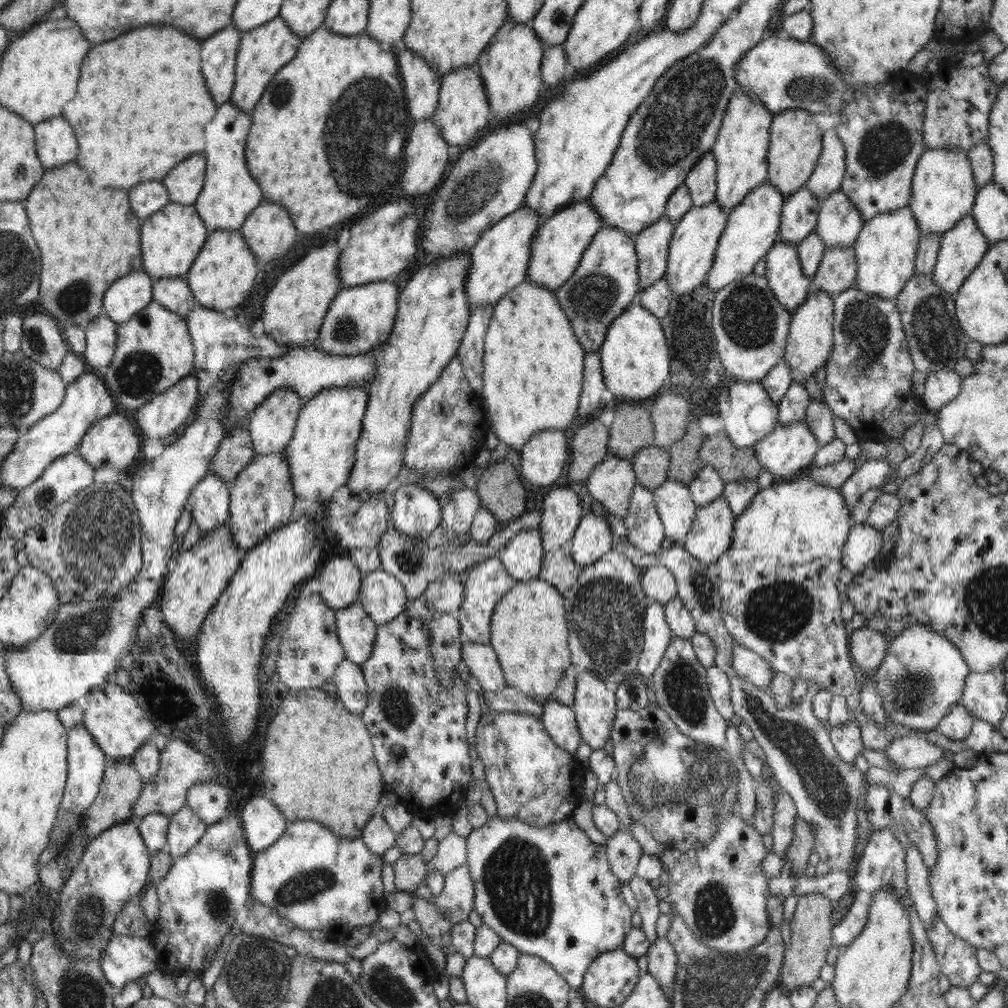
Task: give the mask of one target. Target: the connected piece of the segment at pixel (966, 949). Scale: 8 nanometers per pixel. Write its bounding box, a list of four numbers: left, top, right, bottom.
[926,915,983,988]

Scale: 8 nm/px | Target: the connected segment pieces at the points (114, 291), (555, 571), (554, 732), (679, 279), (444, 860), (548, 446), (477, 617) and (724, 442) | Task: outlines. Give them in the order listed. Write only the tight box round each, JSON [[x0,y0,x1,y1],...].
[[103,269,153,325],[538,547,580,596],[541,700,583,755],[664,200,728,296],[428,833,467,876],[519,430,568,486],[456,556,516,644],[699,430,763,484]]

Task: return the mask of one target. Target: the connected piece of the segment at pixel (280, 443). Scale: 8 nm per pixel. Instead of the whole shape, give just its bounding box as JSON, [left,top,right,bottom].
[248,389,304,455]

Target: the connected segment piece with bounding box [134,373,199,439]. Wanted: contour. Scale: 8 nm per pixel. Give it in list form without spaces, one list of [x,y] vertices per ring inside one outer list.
[[[194,373],[154,396],[134,414],[140,436],[148,439],[174,434],[196,412],[198,397],[198,379]]]

